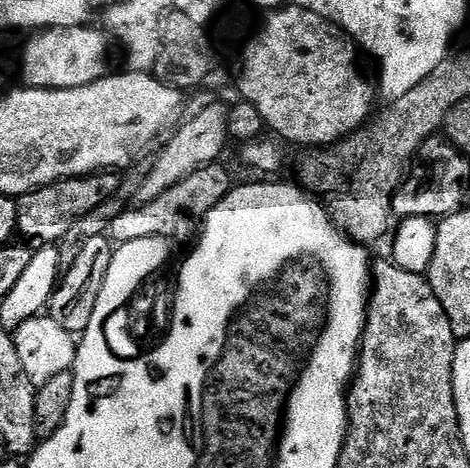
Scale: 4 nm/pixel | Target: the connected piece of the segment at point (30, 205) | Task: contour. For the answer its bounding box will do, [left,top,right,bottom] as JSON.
[17,170,120,246]

